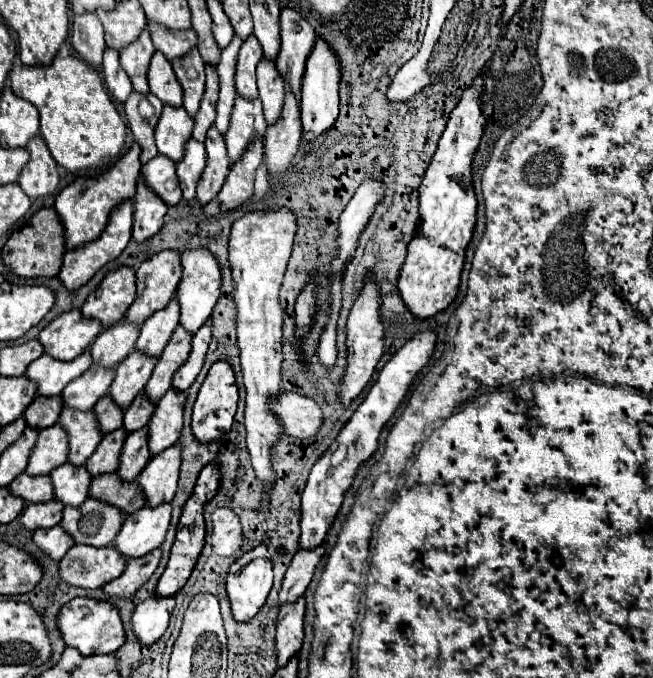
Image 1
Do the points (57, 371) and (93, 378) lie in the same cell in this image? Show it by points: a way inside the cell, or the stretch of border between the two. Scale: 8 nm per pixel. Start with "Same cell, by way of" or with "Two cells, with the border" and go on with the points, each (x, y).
Two cells, with the border (60, 396), (69, 382), (79, 378), (92, 365)

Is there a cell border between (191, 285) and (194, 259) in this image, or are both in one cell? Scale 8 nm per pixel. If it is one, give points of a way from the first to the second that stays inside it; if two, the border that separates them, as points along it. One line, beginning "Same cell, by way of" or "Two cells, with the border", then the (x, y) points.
Same cell, by way of (194, 273)

